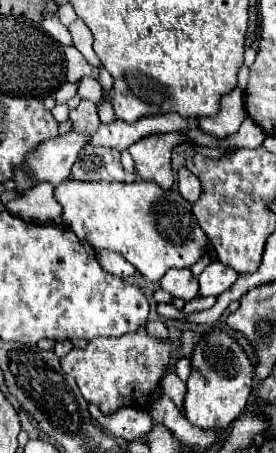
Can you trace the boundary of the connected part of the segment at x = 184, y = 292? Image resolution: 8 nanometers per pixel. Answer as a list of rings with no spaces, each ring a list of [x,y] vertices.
[[[183,268],[183,270],[169,270],[163,278],[161,278],[161,288],[165,292],[169,292],[171,296],[175,298],[181,298],[181,300],[193,300],[199,292],[199,284],[197,284],[197,278],[191,274],[189,268]]]

